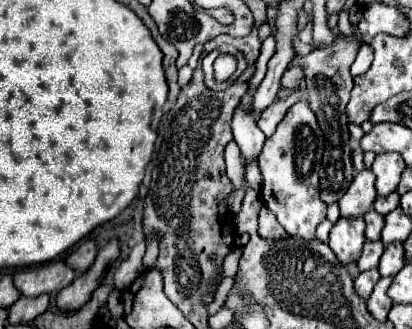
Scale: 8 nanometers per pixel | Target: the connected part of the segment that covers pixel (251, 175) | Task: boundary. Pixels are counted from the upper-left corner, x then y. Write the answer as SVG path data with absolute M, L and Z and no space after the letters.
M254 163L254 167L246 167L246 175L244 175L244 181L246 181L246 187L252 187L252 189L260 189L260 183L262 183L262 175L260 175L260 169L258 165Z

